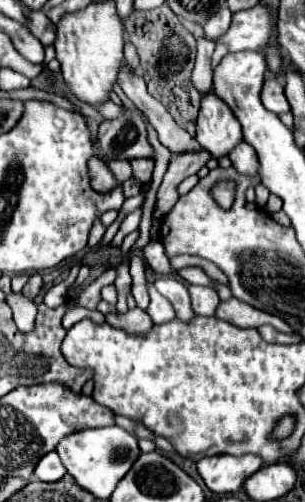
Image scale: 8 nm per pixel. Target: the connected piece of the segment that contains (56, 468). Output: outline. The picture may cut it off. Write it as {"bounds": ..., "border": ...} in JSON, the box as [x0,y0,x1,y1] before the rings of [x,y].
{"bounds":[35,451,67,483],"border":[[[55,451],[47,453],[35,467],[35,477],[39,481],[53,483],[53,481],[63,479],[65,475],[67,475],[67,471],[65,471],[65,467],[63,467],[63,463],[61,463],[61,459],[59,459],[59,455]]]}

